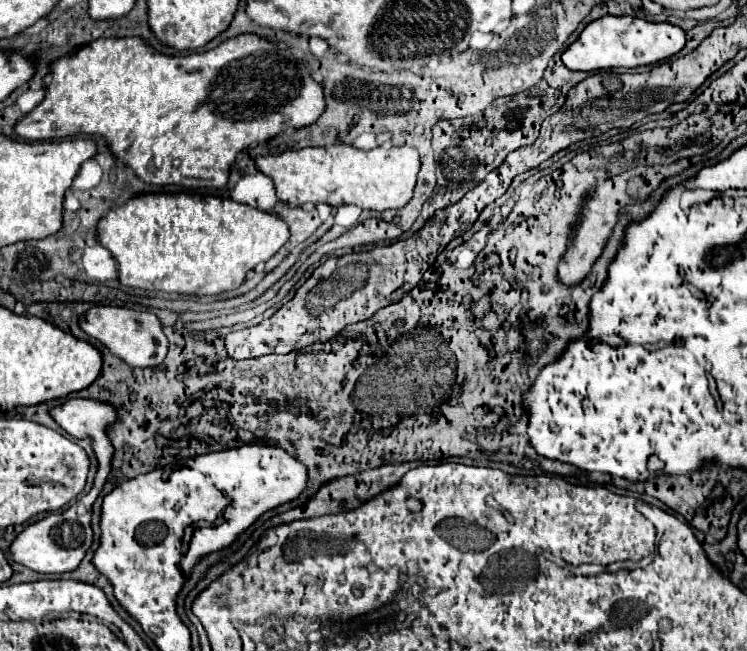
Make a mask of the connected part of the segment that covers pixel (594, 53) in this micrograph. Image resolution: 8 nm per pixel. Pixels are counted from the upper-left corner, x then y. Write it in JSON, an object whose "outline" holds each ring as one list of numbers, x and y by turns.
{"outline":[[604,16,590,22,580,38,562,54,562,62,570,70,594,72,608,68,638,68,676,56,686,46,686,32,680,26,662,22,654,24,632,16]]}

